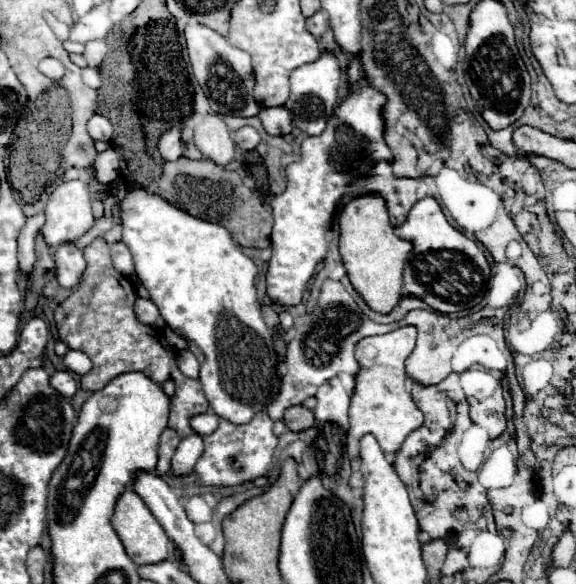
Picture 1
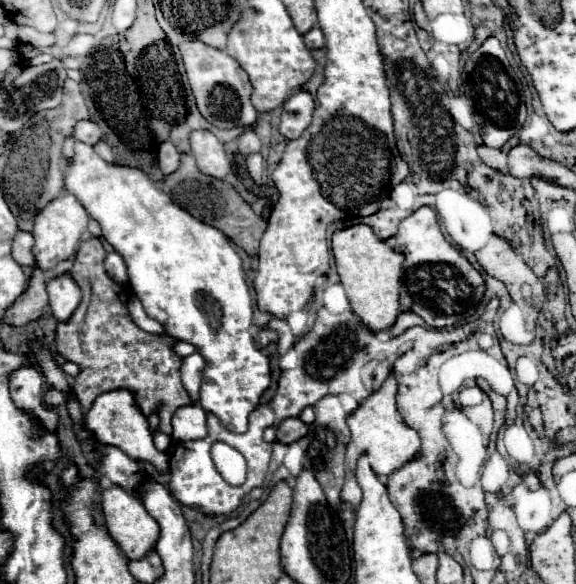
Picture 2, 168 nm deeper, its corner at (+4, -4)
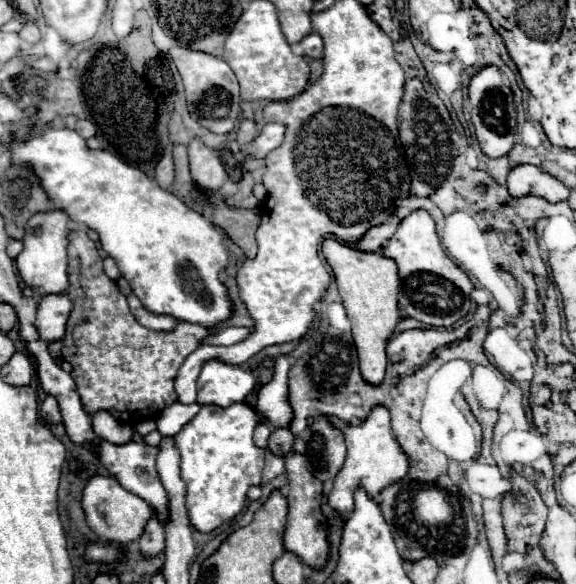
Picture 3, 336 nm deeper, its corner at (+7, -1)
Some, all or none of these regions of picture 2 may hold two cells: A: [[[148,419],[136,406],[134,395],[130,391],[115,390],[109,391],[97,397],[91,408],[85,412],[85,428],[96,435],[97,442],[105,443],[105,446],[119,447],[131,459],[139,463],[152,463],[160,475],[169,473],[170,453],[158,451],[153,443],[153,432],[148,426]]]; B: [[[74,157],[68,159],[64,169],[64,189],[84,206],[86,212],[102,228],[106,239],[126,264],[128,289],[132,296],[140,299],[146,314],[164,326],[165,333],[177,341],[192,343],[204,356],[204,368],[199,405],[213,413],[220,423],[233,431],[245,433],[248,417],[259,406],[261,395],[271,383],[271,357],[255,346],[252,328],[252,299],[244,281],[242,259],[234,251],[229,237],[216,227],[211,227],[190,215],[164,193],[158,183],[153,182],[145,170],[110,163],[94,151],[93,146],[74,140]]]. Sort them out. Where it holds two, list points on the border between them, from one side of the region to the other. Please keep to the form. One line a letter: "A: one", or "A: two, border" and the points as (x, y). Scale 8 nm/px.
A: one
B: one

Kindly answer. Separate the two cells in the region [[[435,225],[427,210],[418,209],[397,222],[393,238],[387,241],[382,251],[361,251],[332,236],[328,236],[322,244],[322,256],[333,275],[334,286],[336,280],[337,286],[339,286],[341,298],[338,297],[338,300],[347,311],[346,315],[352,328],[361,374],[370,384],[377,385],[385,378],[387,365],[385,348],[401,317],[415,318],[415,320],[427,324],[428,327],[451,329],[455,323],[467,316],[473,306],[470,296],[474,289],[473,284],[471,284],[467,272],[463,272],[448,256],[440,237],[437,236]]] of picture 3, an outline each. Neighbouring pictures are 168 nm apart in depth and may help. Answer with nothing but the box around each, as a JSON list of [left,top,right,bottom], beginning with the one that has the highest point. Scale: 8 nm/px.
[[382,210,474,329],[322,236,401,384]]

